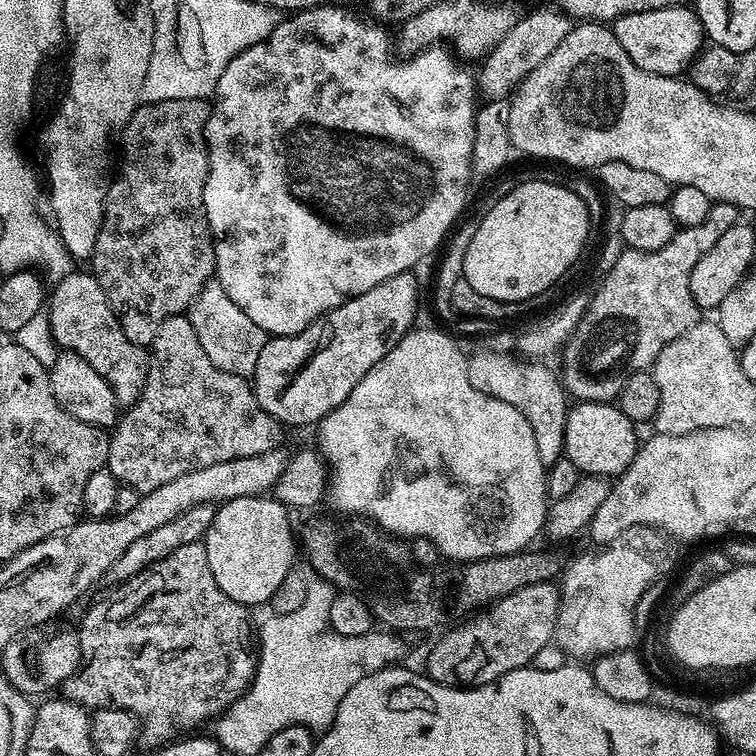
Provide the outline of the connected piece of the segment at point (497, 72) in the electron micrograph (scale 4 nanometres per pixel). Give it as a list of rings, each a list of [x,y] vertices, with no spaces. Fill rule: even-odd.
[[[555,6],[542,8],[538,12],[530,13],[529,16],[521,15],[516,25],[511,28],[510,34],[506,34],[506,38],[502,38],[502,42],[498,42],[498,46],[494,46],[483,59],[484,69],[478,72],[479,91],[483,95],[485,92],[489,101],[508,100],[526,77],[534,70],[538,70],[538,66],[542,66],[542,62],[546,62],[546,58],[550,58],[550,54],[554,54],[558,46],[562,46],[573,27],[573,21],[568,13],[561,12]]]

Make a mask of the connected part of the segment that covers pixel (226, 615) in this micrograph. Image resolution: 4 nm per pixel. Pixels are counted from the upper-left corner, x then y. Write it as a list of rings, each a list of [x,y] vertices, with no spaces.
[[[203,542],[182,546],[182,550],[174,550],[174,554],[170,554],[170,558],[162,558],[162,562],[158,562],[152,568],[142,570],[134,578],[125,580],[123,584],[108,591],[112,592],[106,593],[101,600],[96,600],[89,606],[84,621],[81,622],[80,628],[78,627],[80,667],[62,686],[63,695],[67,699],[76,704],[82,704],[89,710],[121,708],[134,714],[136,719],[140,721],[139,743],[145,744],[149,750],[155,750],[183,737],[189,730],[195,729],[192,728],[195,724],[202,723],[208,715],[211,717],[221,706],[231,704],[252,685],[252,679],[256,673],[257,653],[254,651],[254,624],[252,628],[251,622],[248,621],[249,609],[245,605],[234,602],[234,598],[222,594],[218,582],[214,582],[214,574],[210,574],[210,561],[206,559],[206,546]]]

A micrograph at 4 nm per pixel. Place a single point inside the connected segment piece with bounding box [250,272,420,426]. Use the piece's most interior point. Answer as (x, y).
(299, 379)

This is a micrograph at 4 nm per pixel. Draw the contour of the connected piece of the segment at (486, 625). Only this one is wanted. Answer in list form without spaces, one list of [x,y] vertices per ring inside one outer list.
[[[552,582],[522,586],[510,594],[501,596],[499,600],[488,604],[480,612],[481,616],[473,615],[471,617],[473,620],[469,624],[464,624],[461,628],[449,627],[447,629],[449,632],[428,652],[426,675],[434,682],[445,684],[451,688],[477,688],[502,678],[502,674],[510,674],[510,670],[529,667],[535,661],[532,659],[547,644],[553,643],[559,609],[560,589]]]

